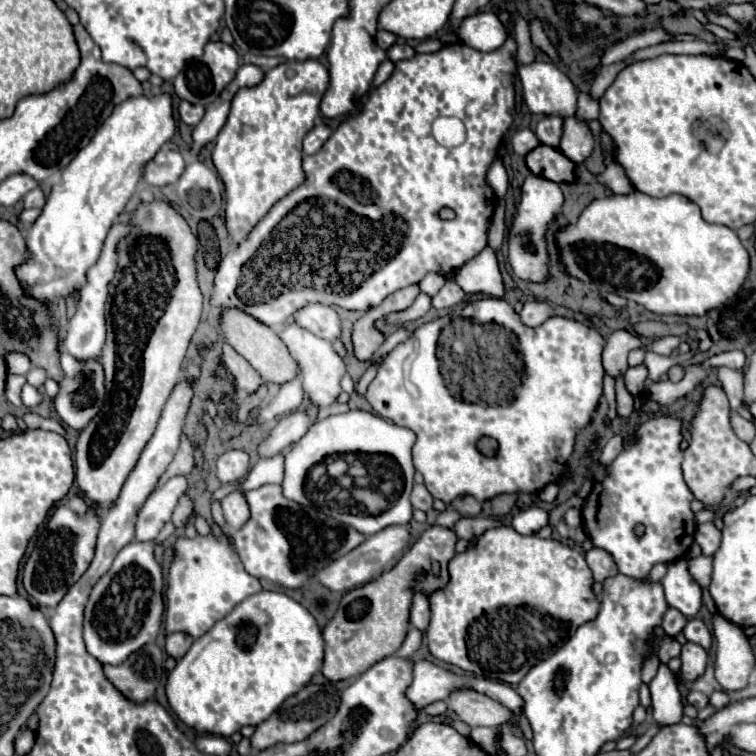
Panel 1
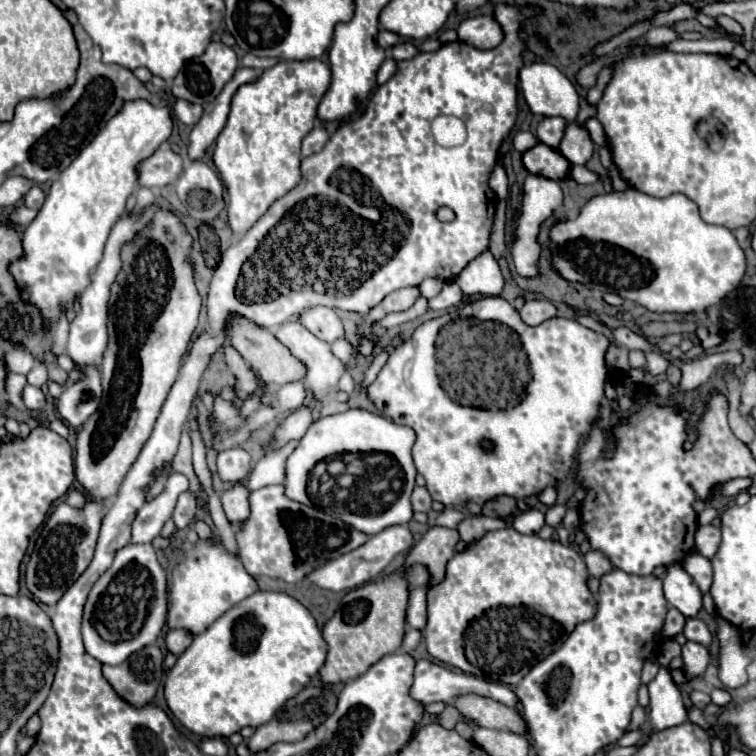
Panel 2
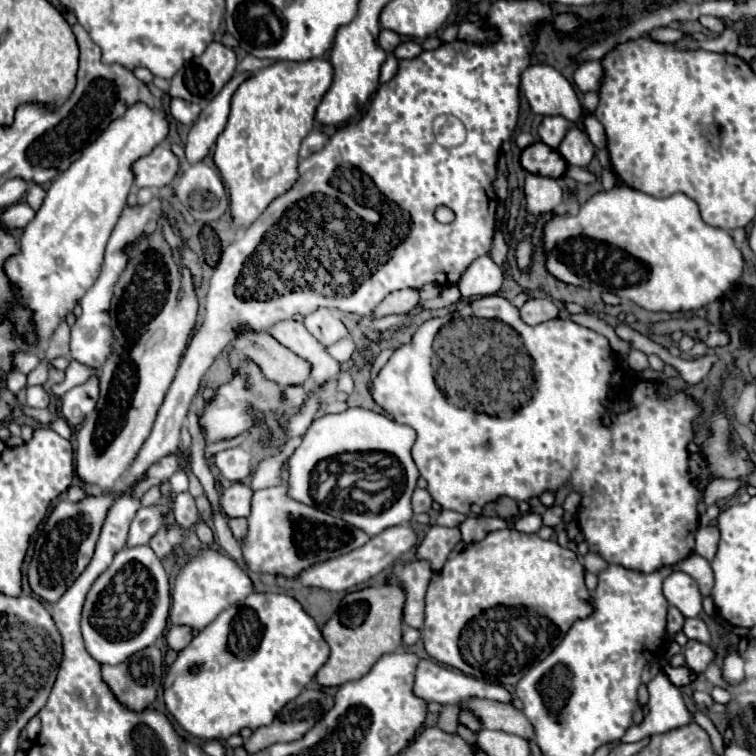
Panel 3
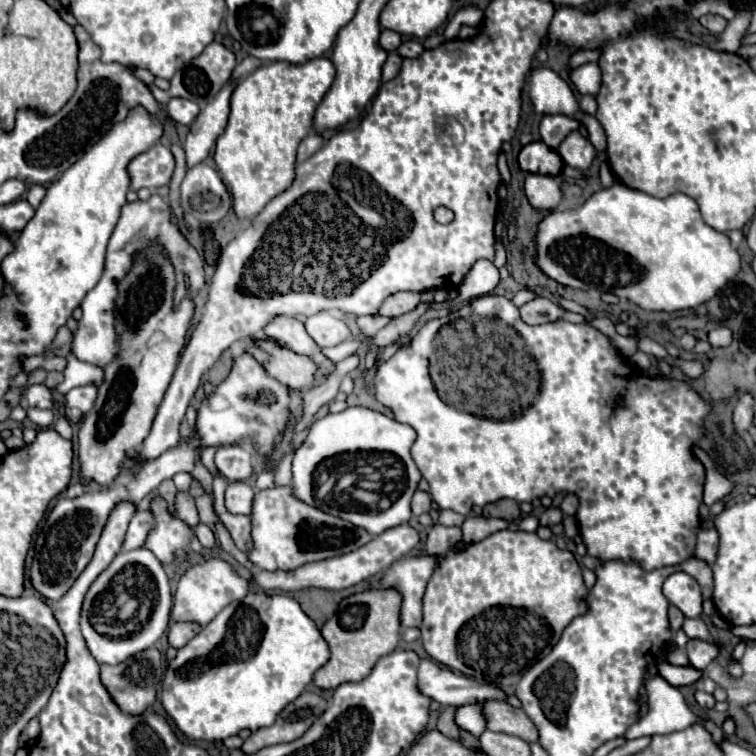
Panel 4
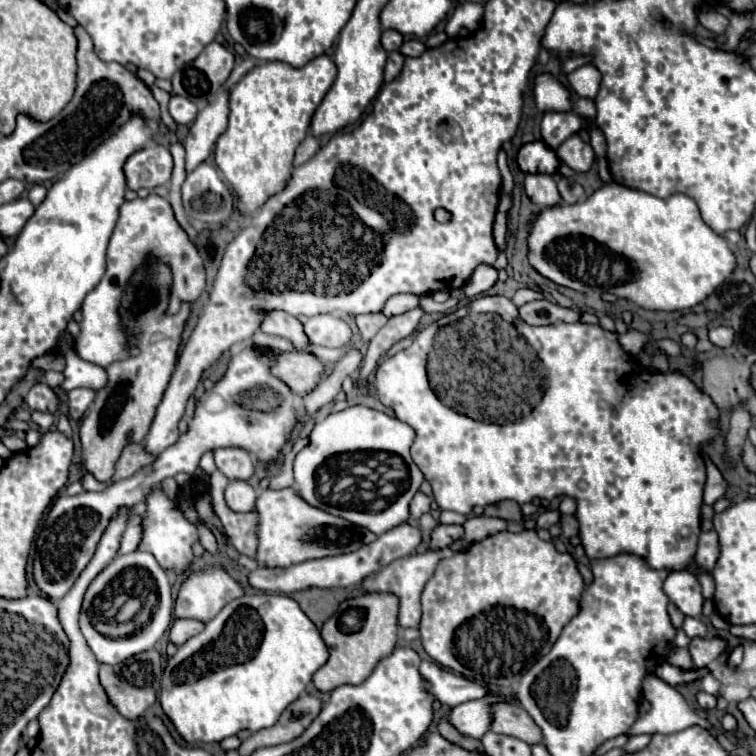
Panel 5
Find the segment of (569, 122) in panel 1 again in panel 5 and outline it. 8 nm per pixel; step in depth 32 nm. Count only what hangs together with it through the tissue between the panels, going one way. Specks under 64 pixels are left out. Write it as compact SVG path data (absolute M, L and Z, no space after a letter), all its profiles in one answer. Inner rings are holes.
M572 134L568 140L564 140L556 154L564 164L568 164L576 172L588 172L594 162L594 150L588 142L580 138L580 134Z

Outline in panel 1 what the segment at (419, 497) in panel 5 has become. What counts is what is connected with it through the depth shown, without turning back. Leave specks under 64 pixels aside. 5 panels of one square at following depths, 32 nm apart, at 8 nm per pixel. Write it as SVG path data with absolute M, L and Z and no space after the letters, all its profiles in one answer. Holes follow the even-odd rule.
M414 484L414 490L412 490L412 496L410 496L410 502L412 502L414 508L426 512L426 510L432 508L434 498L432 498L432 494L426 490L424 484Z

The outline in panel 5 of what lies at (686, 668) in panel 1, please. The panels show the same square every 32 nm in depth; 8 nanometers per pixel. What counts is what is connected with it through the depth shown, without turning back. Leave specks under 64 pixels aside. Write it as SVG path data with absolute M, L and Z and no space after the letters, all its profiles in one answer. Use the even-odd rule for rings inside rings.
M692 638L688 644L688 652L694 668L706 668L712 660L716 660L726 642L722 638Z

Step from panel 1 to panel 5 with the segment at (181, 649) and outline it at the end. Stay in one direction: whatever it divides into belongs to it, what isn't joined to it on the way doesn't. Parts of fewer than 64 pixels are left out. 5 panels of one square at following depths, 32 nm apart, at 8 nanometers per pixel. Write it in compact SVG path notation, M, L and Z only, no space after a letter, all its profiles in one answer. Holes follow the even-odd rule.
M176 620L170 628L170 642L174 646L182 646L186 640L200 634L202 628L204 628L204 624L196 622L196 620Z

